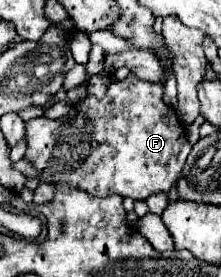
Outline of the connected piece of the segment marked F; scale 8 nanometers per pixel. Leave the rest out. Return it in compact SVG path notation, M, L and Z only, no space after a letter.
M130 74L130 76L128 76L126 80L122 80L122 82L116 82L116 80L112 78L112 84L108 86L108 92L106 92L106 96L104 96L102 100L86 98L86 100L82 100L80 104L76 104L68 116L64 116L64 118L60 118L60 120L50 120L50 118L46 118L46 116L28 120L28 122L26 122L28 148L26 148L26 156L24 156L24 158L40 172L40 180L42 180L42 182L48 182L48 184L66 182L66 184L70 184L70 186L74 186L74 188L78 188L78 190L88 192L90 196L102 198L102 196L118 194L118 196L130 196L132 200L146 200L148 196L158 194L158 192L168 194L170 188L176 184L176 180L178 180L178 176L180 176L180 170L182 170L182 166L184 166L184 162L186 162L186 156L190 154L192 146L186 142L182 124L178 122L176 114L164 104L162 96L164 96L164 86L162 86L160 82L142 82L140 78L134 78L134 74Z

